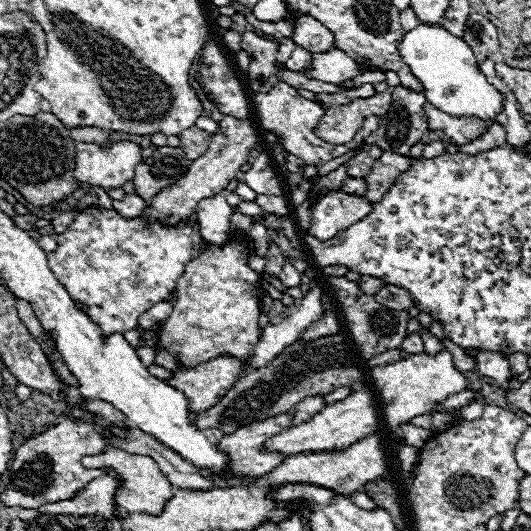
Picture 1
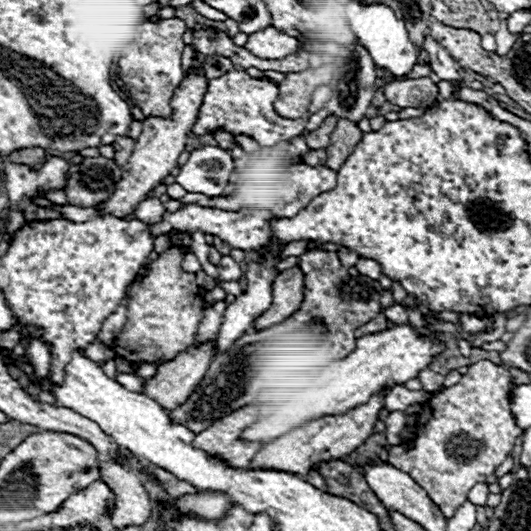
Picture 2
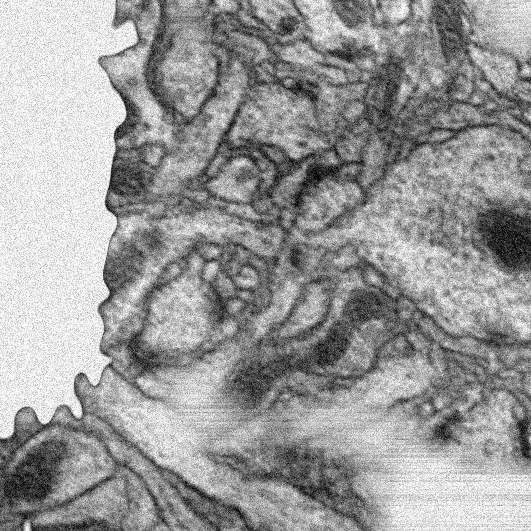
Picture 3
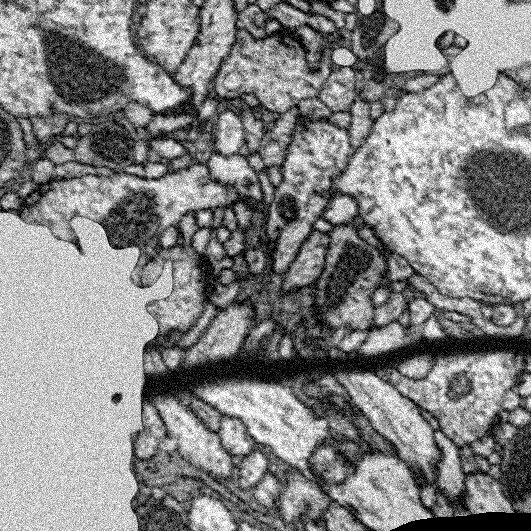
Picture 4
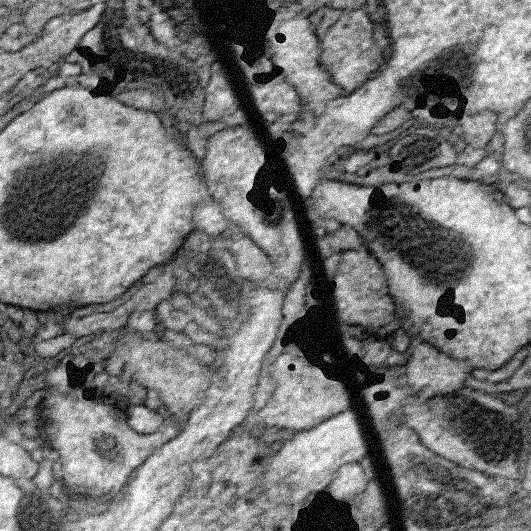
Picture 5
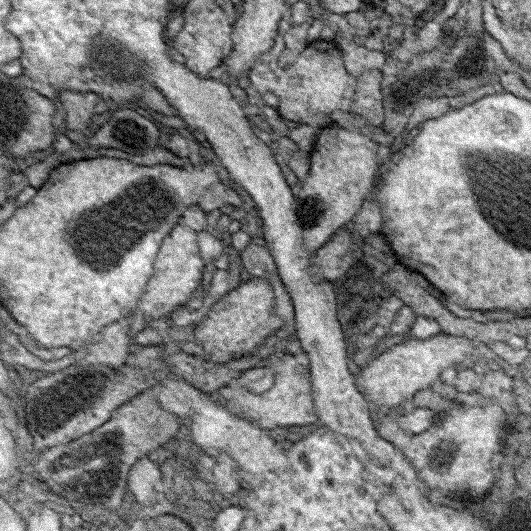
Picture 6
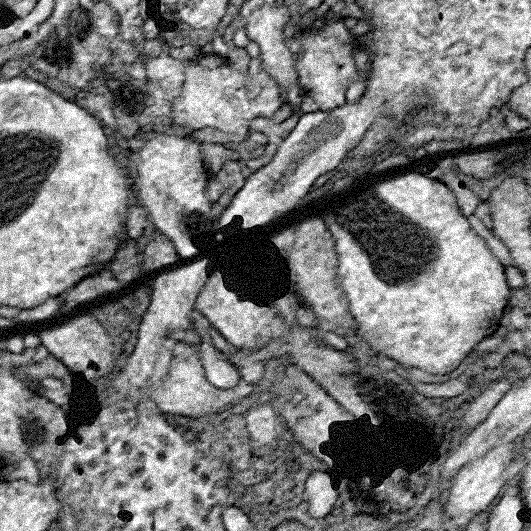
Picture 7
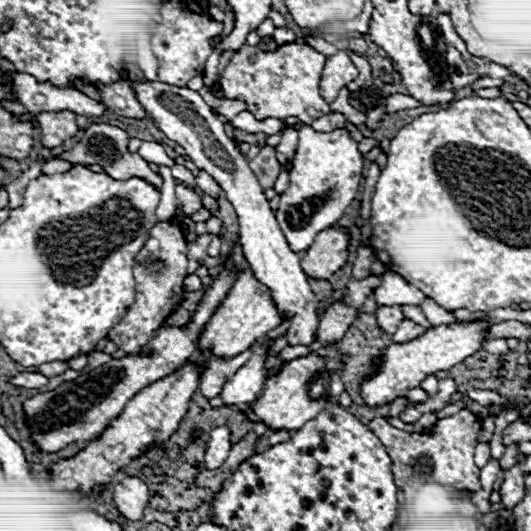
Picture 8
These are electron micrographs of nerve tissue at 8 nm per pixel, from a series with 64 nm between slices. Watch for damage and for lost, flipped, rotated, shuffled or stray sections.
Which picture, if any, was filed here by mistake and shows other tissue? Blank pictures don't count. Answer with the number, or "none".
none

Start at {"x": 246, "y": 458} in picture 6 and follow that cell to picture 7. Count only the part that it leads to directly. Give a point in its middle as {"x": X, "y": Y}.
{"x": 259, "y": 424}

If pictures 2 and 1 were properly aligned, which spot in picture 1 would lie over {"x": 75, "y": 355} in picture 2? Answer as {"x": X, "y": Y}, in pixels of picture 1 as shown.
{"x": 118, "y": 342}

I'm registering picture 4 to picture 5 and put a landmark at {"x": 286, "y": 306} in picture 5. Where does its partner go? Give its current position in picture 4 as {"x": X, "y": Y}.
{"x": 285, "y": 311}

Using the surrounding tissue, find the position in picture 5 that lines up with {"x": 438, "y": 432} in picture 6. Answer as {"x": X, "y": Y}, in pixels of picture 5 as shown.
{"x": 118, "y": 430}

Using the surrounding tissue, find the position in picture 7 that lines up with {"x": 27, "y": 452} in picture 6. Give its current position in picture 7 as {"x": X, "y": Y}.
{"x": 443, "y": 482}

